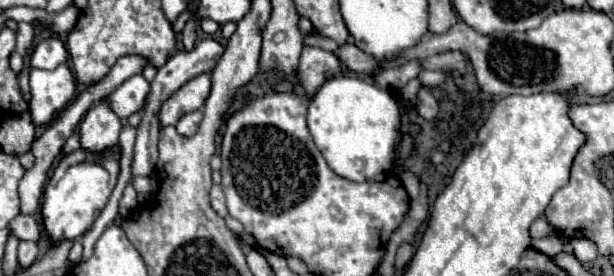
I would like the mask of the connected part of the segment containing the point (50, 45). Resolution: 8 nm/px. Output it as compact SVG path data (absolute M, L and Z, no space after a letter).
M45 38L35 46L35 50L31 54L31 66L43 68L43 70L53 70L59 64L67 62L67 58L69 58L67 48L59 38Z

